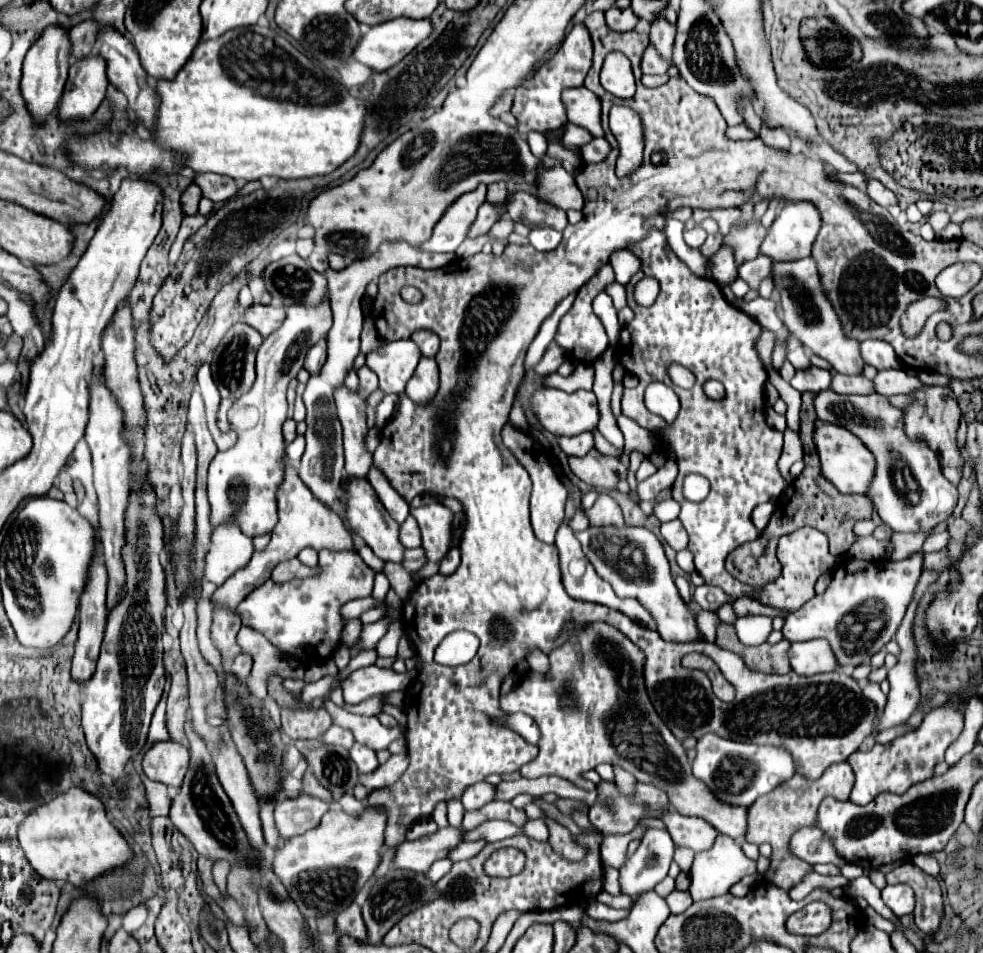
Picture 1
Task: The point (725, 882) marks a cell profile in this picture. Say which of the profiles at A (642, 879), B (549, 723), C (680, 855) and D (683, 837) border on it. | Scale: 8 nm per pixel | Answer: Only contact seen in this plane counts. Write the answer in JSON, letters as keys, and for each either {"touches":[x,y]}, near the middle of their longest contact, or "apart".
{"A":"apart","B":{"touches":[729,837]},"C":{"touches":[692,863]},"D":{"touches":[710,847]}}

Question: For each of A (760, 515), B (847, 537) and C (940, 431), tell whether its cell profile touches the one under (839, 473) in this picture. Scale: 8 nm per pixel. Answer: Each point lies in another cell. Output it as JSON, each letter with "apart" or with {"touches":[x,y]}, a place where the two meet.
{"A":"apart","B":{"touches":[822,474]},"C":"apart"}

